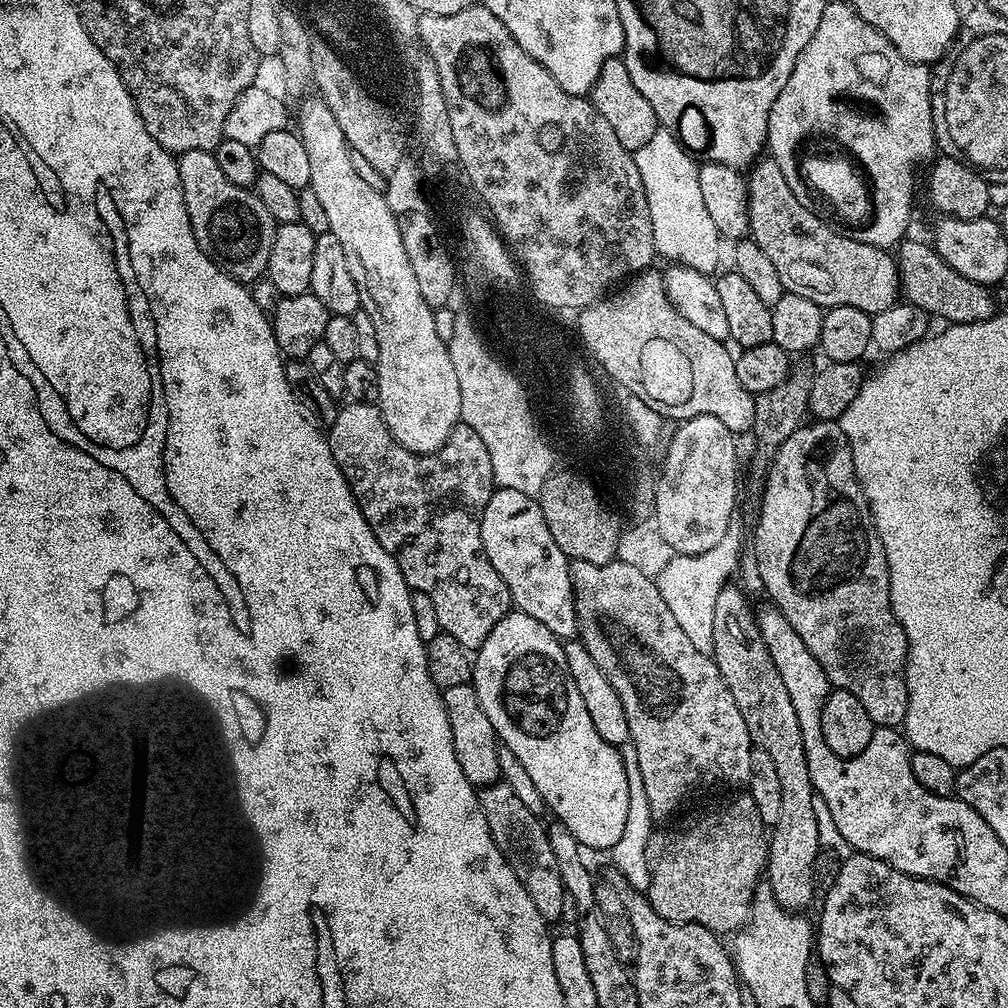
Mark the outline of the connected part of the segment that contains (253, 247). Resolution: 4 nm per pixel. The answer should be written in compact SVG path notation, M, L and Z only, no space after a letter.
M186 150L179 153L175 161L180 175L180 188L184 191L186 202L186 214L190 214L190 226L196 235L196 241L200 249L211 254L232 276L241 284L248 286L263 277L268 271L268 259L271 256L271 246L275 242L277 222L270 218L270 210L262 206L260 199L256 197L252 188L234 186L226 174L222 174L221 167L216 161L215 151Z

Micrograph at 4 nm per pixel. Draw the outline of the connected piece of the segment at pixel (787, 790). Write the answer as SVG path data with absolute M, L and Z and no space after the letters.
M732 582L725 584L718 594L718 602L714 602L714 642L710 655L716 661L718 670L742 714L742 719L746 722L746 730L750 734L753 745L770 754L770 759L774 762L782 804L779 807L778 820L770 828L766 882L774 898L782 907L800 914L805 911L803 908L811 906L812 895L816 892L816 855L820 852L820 820L816 817L818 800L810 782L810 770L806 766L806 750L802 746L802 730L798 730L798 716L794 710L794 704L790 702L790 696L786 694L782 674L778 674L766 650L766 642L762 642L762 634L756 625L753 605L748 605L743 590L735 588L734 585L735 583Z

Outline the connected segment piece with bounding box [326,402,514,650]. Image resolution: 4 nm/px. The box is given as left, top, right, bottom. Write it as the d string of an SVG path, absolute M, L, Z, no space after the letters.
M348 402L345 405L345 408L343 405L337 411L334 422L327 429L326 435L330 450L334 454L334 462L338 462L338 470L342 470L350 490L356 495L356 501L360 503L360 509L366 518L366 522L374 530L374 534L382 547L396 559L396 565L402 570L408 587L413 592L426 594L430 597L430 602L434 602L434 610L438 613L440 631L450 634L450 638L455 638L458 642L462 642L462 646L466 649L479 650L486 642L490 630L494 630L494 626L498 626L498 622L502 622L502 618L507 616L514 608L510 590L506 586L506 582L502 582L502 574L498 574L498 570L494 570L494 566L490 562L490 558L486 558L486 550L482 546L480 523L482 522L482 514L486 510L494 491L490 454L486 451L482 438L478 438L475 430L470 430L470 426L466 426L461 422L456 425L456 429L452 431L450 438L446 438L444 445L436 452L411 452L406 450L406 446L402 446L396 441L394 434L390 434L390 430L386 426L386 418L380 412L379 403L354 404Z

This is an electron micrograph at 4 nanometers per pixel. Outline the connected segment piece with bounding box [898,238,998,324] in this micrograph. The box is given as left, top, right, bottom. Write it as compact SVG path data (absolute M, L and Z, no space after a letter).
M911 238L905 239L898 248L898 267L903 299L921 308L929 317L941 316L948 324L973 324L997 315L998 308L988 293L991 291L985 285L958 274L958 270L951 268L931 243L919 244Z

